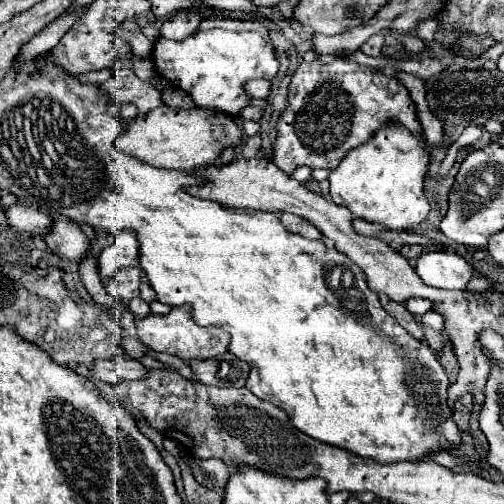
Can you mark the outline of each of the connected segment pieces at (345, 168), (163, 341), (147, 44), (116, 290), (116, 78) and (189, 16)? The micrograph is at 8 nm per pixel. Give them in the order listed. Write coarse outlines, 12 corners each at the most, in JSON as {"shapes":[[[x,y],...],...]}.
{"shapes":[[[399,124],[351,150],[331,198],[387,230],[431,210],[427,142]],[[187,306],[135,320],[137,338],[183,360],[223,354],[229,334],[191,322]],[[123,26],[119,34],[133,44],[133,52],[145,58],[153,50],[153,42],[143,34],[131,34]],[[123,268],[105,280],[107,292],[123,302],[139,296],[139,268]],[[129,67],[99,90],[115,104],[135,104],[139,114],[163,104],[161,92]],[[177,12],[161,26],[161,36],[183,40],[199,26],[197,12]]]}

